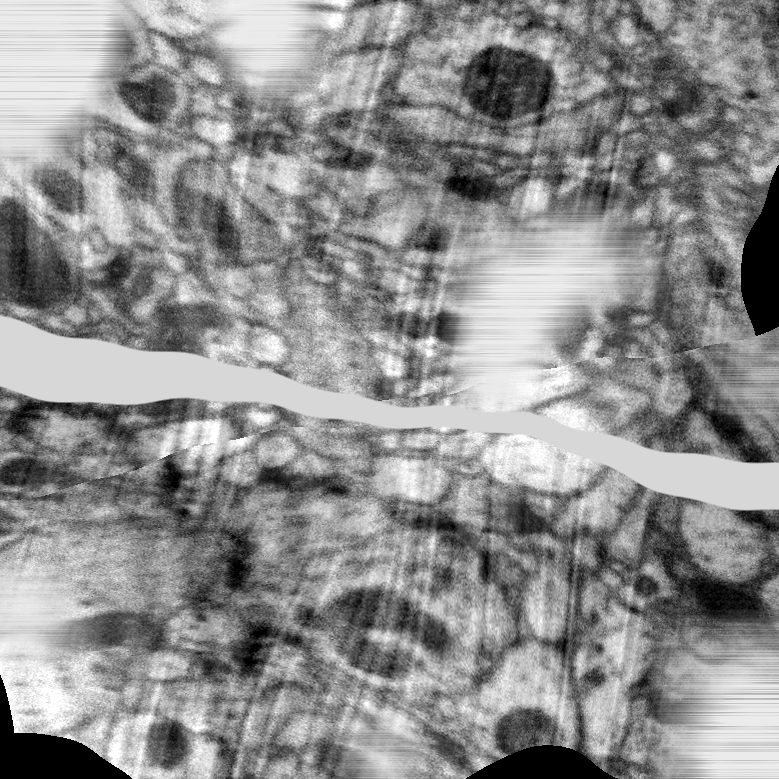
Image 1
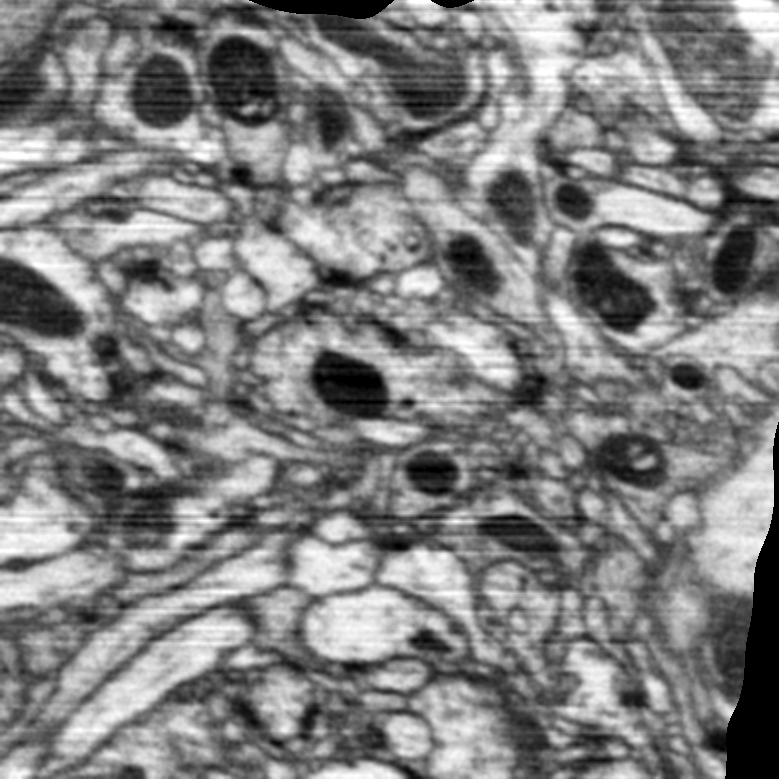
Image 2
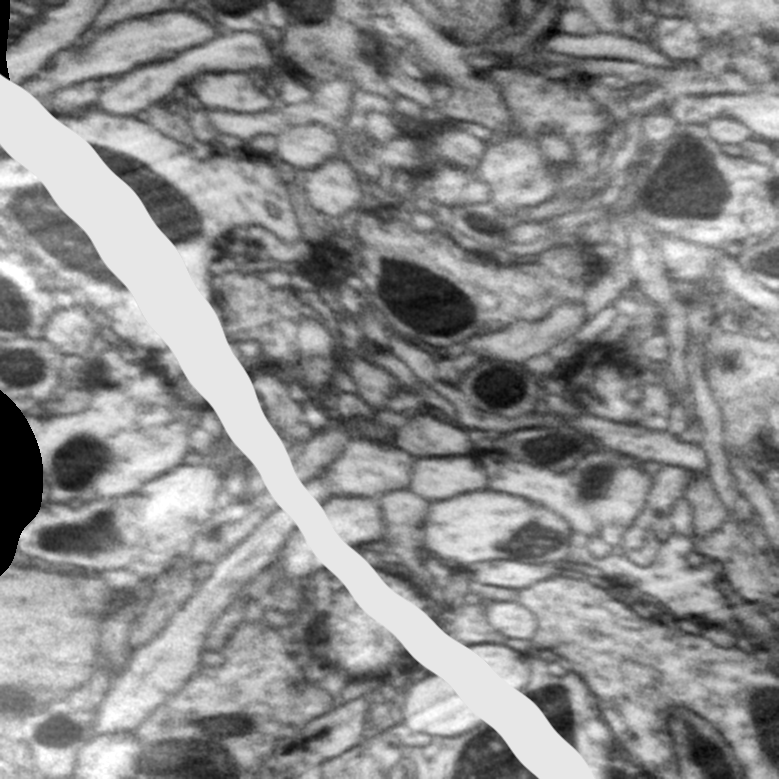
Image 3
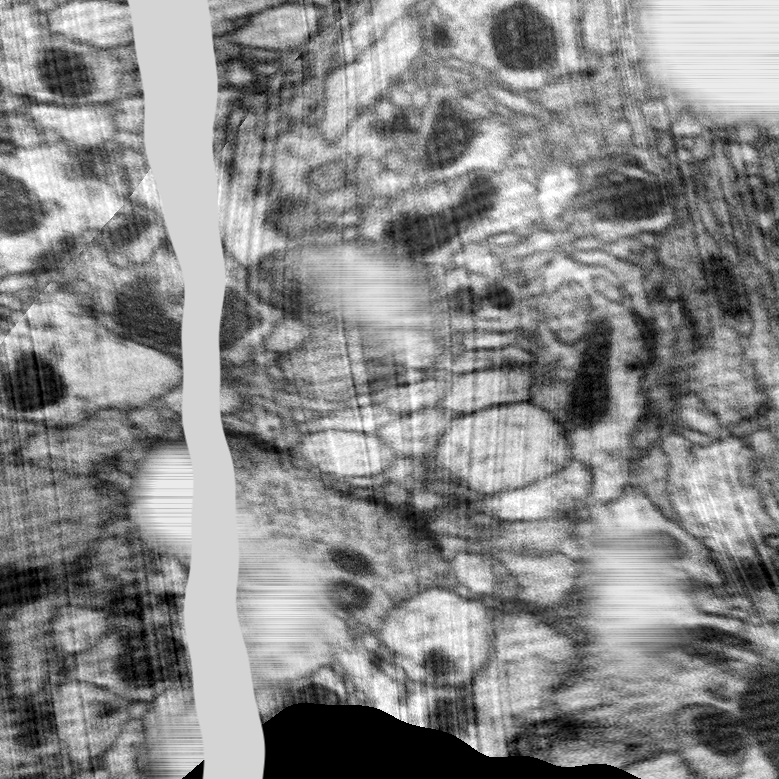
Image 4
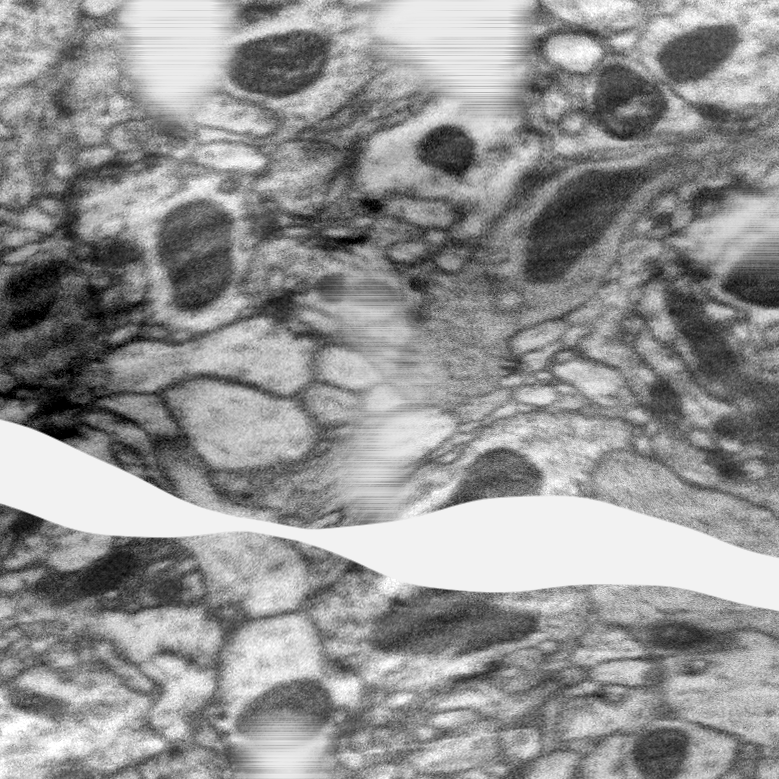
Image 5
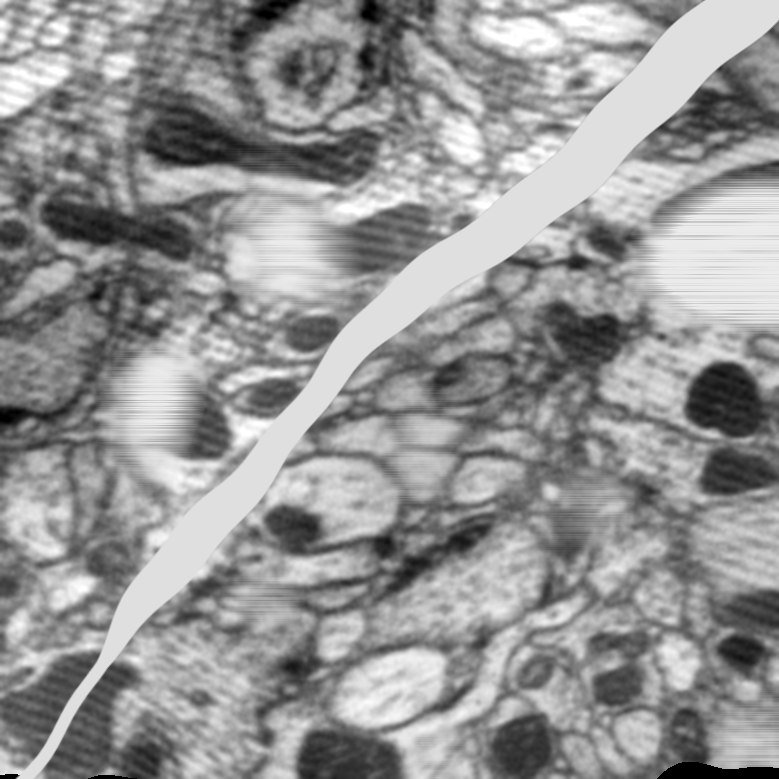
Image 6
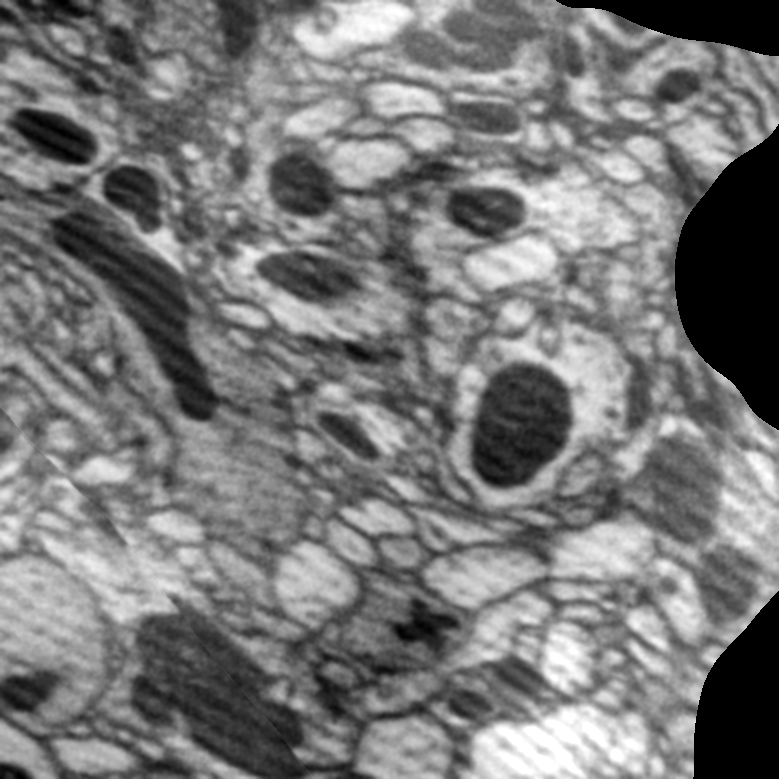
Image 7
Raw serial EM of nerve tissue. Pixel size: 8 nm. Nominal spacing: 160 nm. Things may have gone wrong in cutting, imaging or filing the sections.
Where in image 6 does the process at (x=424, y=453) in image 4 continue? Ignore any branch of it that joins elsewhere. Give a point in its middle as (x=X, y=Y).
(x=422, y=472)

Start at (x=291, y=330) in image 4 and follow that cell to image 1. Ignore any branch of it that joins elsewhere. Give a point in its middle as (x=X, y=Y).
(x=267, y=345)

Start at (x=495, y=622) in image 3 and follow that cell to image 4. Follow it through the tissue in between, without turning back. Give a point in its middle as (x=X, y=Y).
(x=473, y=570)

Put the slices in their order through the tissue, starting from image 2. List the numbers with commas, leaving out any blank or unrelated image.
2, 3, 6, 4, 1, 5, 7

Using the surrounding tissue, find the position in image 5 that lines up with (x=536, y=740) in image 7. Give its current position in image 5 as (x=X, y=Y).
(x=111, y=621)

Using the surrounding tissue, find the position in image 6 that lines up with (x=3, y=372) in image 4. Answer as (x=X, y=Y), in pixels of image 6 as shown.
(x=750, y=389)

